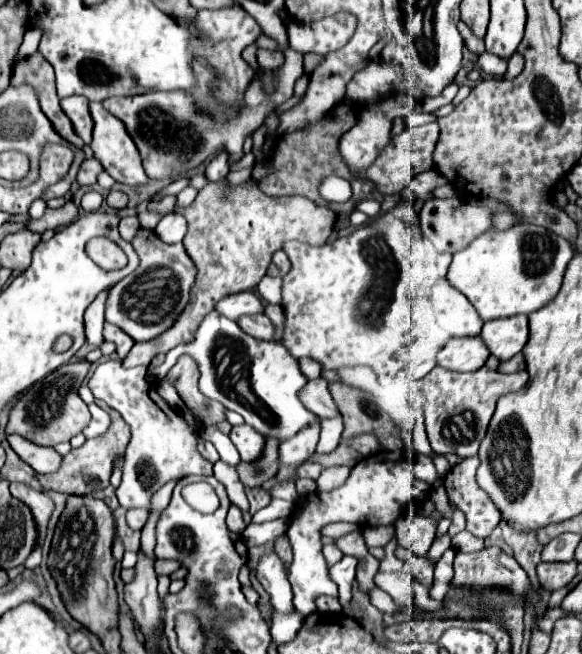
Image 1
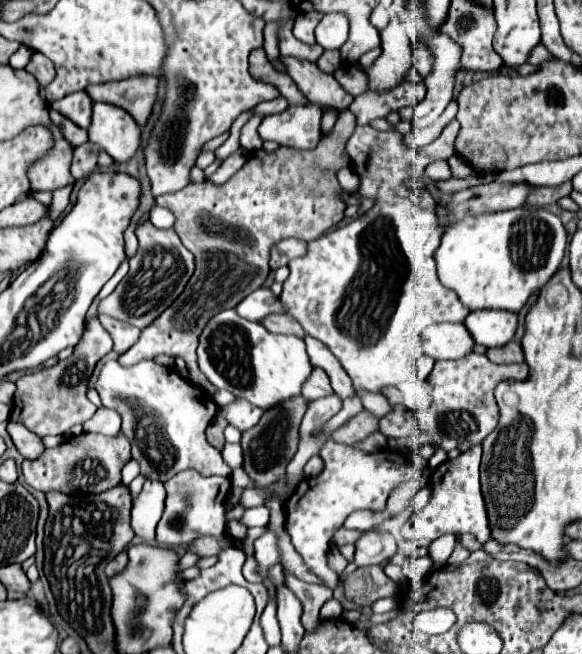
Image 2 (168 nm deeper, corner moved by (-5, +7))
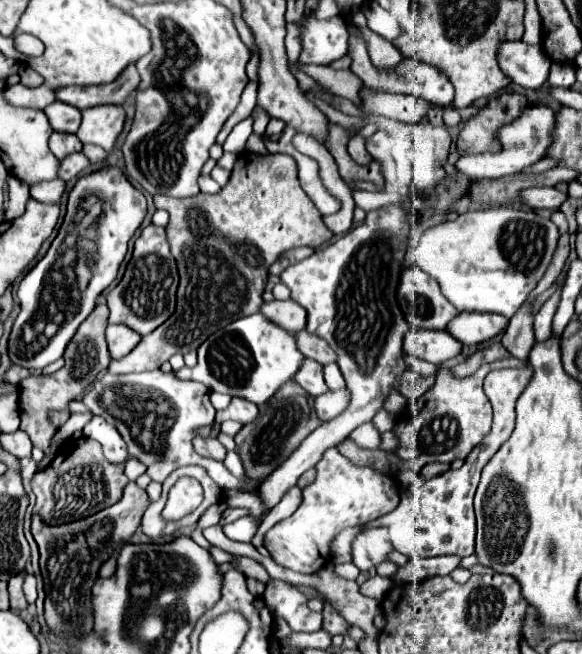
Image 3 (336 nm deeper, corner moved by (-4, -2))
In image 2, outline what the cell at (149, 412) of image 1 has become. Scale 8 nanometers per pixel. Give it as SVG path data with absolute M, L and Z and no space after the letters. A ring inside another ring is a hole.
M109 360L95 388L101 396L101 404L121 414L121 432L131 442L131 454L141 464L141 474L145 478L169 480L185 468L195 468L201 476L229 476L231 470L221 452L205 440L205 428L217 414L217 404L203 388L183 380L175 370L159 366L155 360L143 360L129 368L121 366L117 360Z

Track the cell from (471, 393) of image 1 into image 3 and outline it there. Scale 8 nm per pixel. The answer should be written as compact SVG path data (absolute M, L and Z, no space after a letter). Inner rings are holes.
M510 357L510 359L504 359L504 361L496 361L496 363L492 363L492 365L482 365L476 373L472 373L472 375L468 375L468 377L462 377L462 379L456 377L456 375L452 373L452 369L448 369L448 367L438 369L436 381L434 381L434 385L426 391L424 403L422 403L420 411L418 411L416 415L412 415L410 419L406 419L406 421L394 425L394 433L396 433L398 441L400 441L400 447L396 449L396 455L402 459L404 467L412 473L410 479L412 479L414 475L418 475L426 463L432 463L432 461L452 463L454 459L466 459L468 453L470 453L476 445L482 443L484 435L488 435L488 431L490 431L490 427L492 427L492 405L490 405L488 397L484 395L482 381L484 381L484 377L486 377L492 369L510 369L510 367L514 367L514 369L524 369L524 367L528 367L528 361L520 361L520 359L516 359L516 357Z

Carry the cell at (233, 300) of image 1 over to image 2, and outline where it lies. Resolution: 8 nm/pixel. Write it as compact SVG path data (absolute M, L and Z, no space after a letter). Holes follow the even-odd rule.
M269 288L255 290L235 310L243 318L249 318L249 320L255 320L255 322L261 322L269 314L283 314L285 312L281 300Z

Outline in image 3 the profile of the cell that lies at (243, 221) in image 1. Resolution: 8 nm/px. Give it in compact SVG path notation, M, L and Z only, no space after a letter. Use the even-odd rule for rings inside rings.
M250 151L240 153L232 169L230 181L216 195L198 193L188 199L154 195L154 205L170 213L170 223L166 225L166 233L168 233L172 255L180 271L178 305L174 315L168 321L164 321L156 331L142 337L128 357L110 361L108 367L110 373L152 371L158 369L162 363L166 363L174 353L184 355L188 351L198 349L200 343L214 331L224 329L228 323L244 315L252 315L260 309L268 267L280 257L280 253L302 245L318 247L332 239L330 229L324 225L320 211L300 187L296 161L288 155L256 155Z

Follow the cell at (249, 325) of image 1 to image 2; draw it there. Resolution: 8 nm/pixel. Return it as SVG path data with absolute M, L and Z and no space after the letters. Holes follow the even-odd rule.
M271 314L261 324L267 326L269 330L273 330L275 334L293 334L293 336L299 336L299 338L307 336L303 326L295 318L291 318L289 314Z

